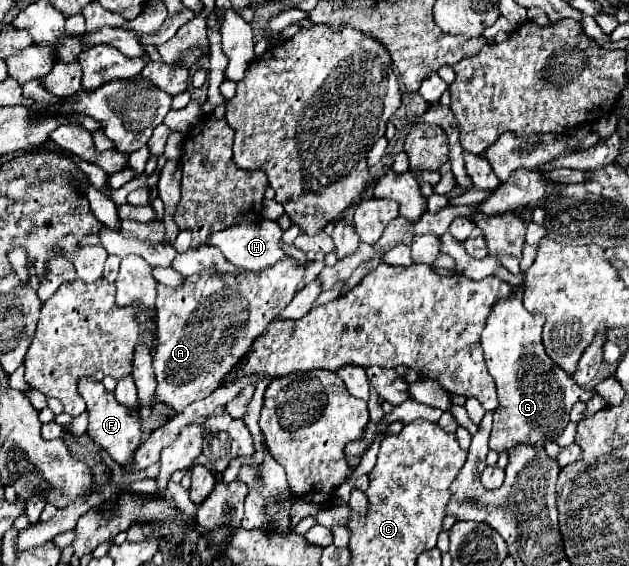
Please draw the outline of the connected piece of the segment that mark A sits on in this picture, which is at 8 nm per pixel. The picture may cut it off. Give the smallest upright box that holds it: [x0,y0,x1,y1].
[154,258,304,412]

